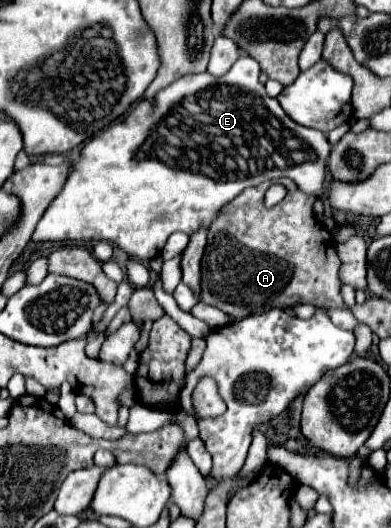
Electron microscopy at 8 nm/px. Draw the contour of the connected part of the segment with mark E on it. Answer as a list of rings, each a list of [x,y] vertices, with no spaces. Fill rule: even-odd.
[[[244,55],[222,77],[214,77],[210,73],[184,75],[182,79],[178,79],[172,85],[168,85],[166,89],[162,89],[156,95],[156,103],[154,105],[150,105],[144,99],[138,101],[130,109],[130,113],[126,113],[122,119],[118,119],[116,123],[108,125],[96,137],[92,137],[90,141],[86,141],[86,145],[82,147],[78,159],[72,159],[72,171],[68,173],[68,179],[64,181],[64,187],[62,187],[60,195],[56,195],[56,201],[52,201],[48,205],[48,209],[44,211],[40,223],[36,225],[36,231],[32,235],[32,241],[36,241],[36,243],[38,241],[110,241],[110,243],[118,245],[122,251],[126,251],[128,255],[134,255],[140,261],[150,261],[150,259],[154,259],[154,257],[160,255],[160,251],[166,245],[166,239],[174,231],[182,231],[182,233],[192,235],[200,227],[206,227],[208,229],[210,223],[212,223],[212,219],[220,211],[220,207],[226,205],[228,201],[232,201],[246,187],[254,187],[254,185],[260,185],[260,183],[270,181],[270,179],[290,177],[292,181],[296,181],[296,185],[300,187],[300,191],[304,191],[308,195],[324,195],[326,193],[324,179],[326,179],[326,159],[328,159],[328,153],[330,153],[330,143],[324,137],[324,133],[320,133],[316,129],[300,127],[296,121],[288,119],[288,115],[280,107],[278,99],[270,97],[266,93],[264,85],[260,83],[260,63],[256,63],[256,59],[252,59],[250,55]]]

